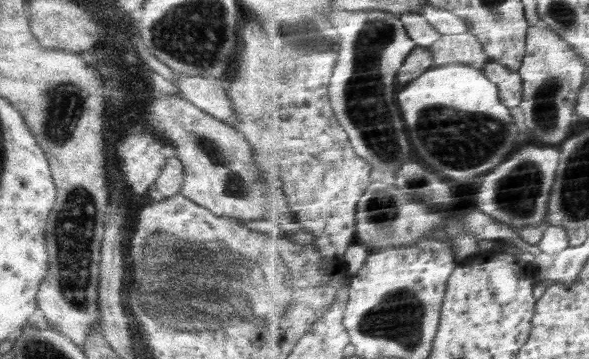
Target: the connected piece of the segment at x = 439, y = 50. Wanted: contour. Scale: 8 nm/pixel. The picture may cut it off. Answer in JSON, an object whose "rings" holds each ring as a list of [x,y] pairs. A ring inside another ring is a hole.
{"rings":[[[473,32],[458,35],[443,35],[430,48],[434,54],[435,67],[453,63],[467,63],[484,69],[492,60],[486,53],[485,45]]]}

